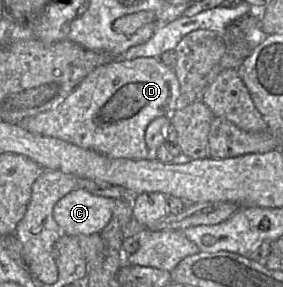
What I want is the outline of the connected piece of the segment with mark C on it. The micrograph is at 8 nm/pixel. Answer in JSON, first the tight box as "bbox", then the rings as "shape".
{"bbox":[53,188,115,237],"shape":[[[77,188],[62,197],[53,208],[53,217],[62,234],[77,237],[79,235],[91,235],[100,233],[109,223],[112,217],[115,200],[102,196],[96,196],[88,191]]]}

